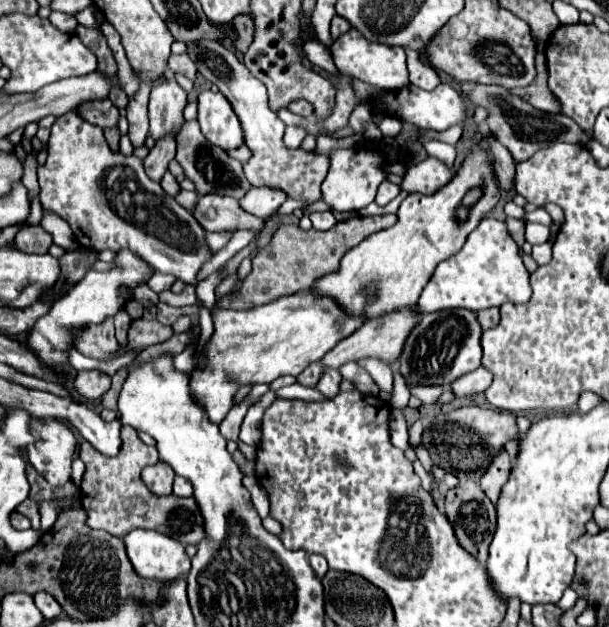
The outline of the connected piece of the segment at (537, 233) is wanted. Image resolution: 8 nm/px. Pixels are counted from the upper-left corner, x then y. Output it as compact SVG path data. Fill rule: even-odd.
M529 223L527 231L525 231L525 239L531 245L541 245L541 243L545 243L549 239L549 227L537 225L537 223Z

